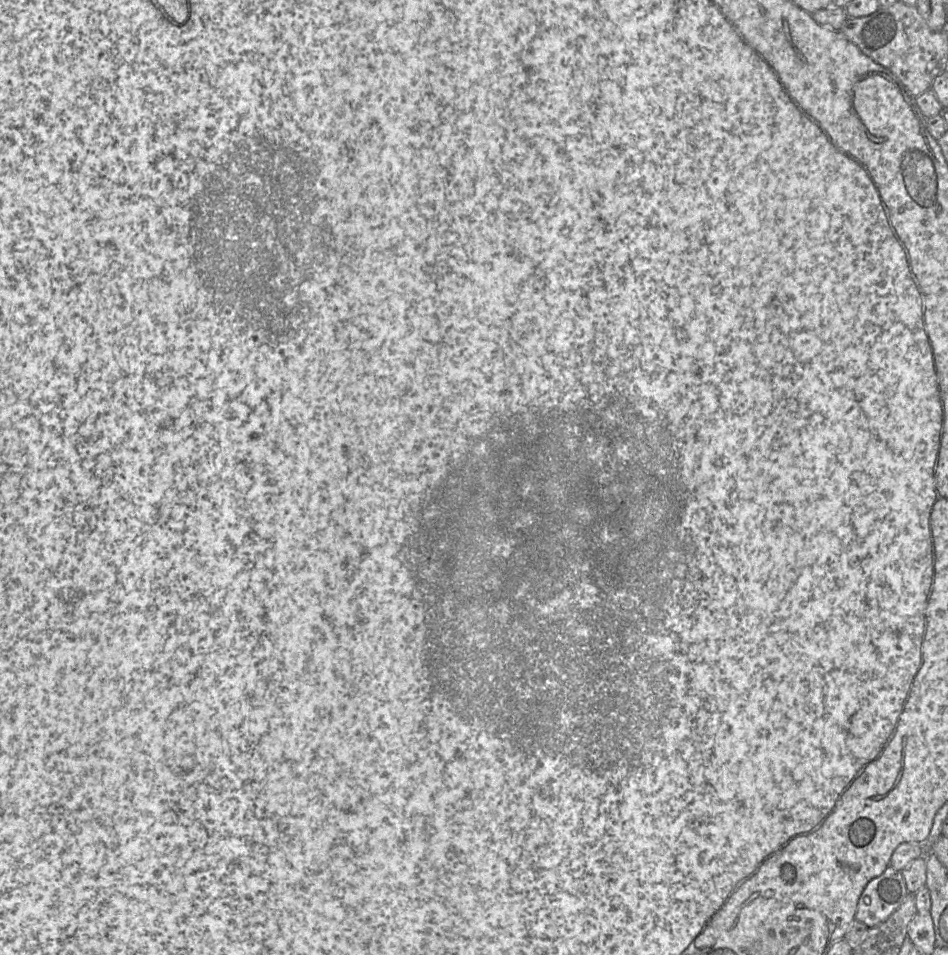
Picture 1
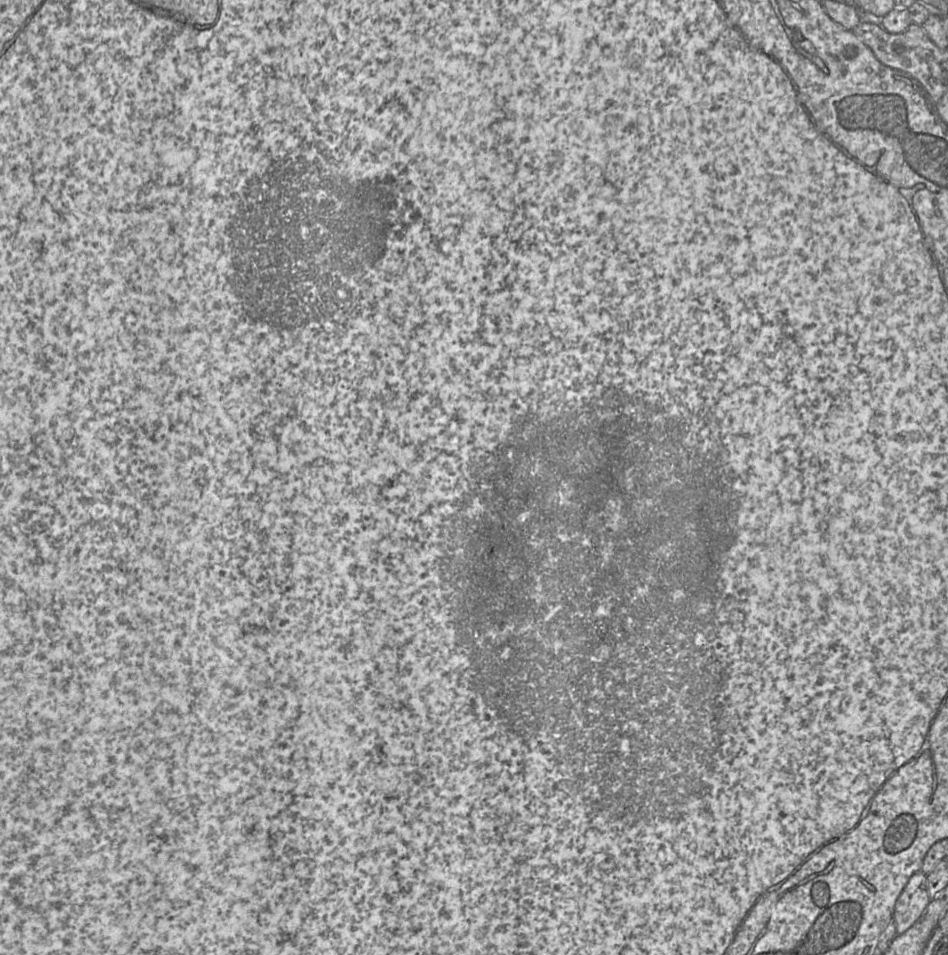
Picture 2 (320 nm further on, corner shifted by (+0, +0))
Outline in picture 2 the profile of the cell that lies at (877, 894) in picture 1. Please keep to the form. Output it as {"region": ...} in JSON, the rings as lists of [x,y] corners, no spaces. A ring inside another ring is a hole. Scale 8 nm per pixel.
{"region":[[[918,871],[910,877],[895,903],[896,932],[902,934],[910,929],[923,916],[930,901],[927,875]]]}

